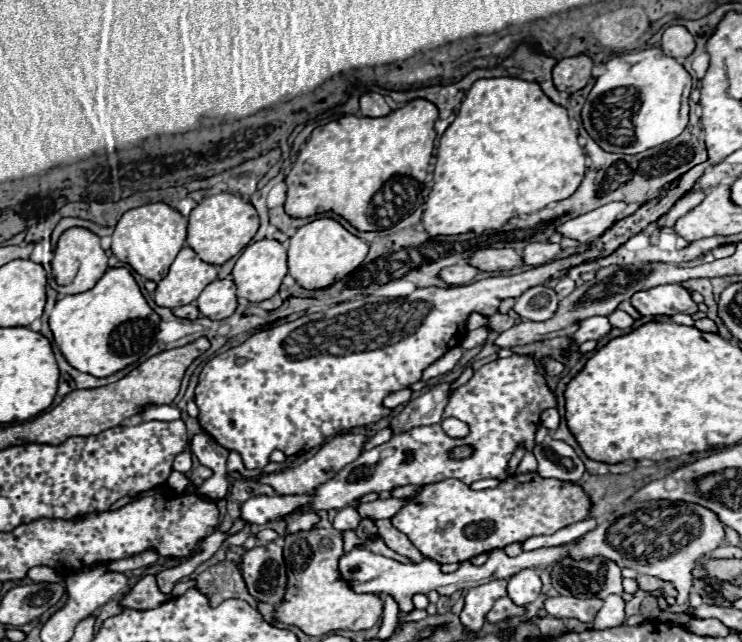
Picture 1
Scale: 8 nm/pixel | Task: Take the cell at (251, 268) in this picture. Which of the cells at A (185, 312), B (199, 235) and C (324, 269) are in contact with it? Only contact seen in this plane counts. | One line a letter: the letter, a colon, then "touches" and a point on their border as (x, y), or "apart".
A: apart
B: touches (243, 249)
C: touches (287, 257)

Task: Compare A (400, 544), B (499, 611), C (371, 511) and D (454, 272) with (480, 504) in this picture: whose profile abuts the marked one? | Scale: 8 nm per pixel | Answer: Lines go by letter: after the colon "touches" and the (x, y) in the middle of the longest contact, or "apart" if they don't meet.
A: touches (408, 538)
B: apart
C: touches (400, 509)
D: apart

